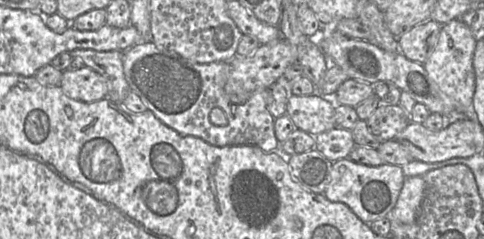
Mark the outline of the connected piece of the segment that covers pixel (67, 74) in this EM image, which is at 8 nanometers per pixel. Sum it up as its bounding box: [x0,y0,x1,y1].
[59,66,108,102]

